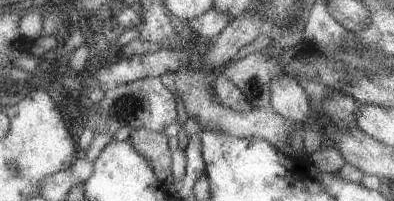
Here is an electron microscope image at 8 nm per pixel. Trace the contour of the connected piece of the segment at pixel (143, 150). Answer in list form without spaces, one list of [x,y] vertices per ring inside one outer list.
[[[137,128],[130,132],[127,141],[133,149],[148,161],[152,172],[162,185],[171,184],[170,155],[173,141],[163,132]]]

